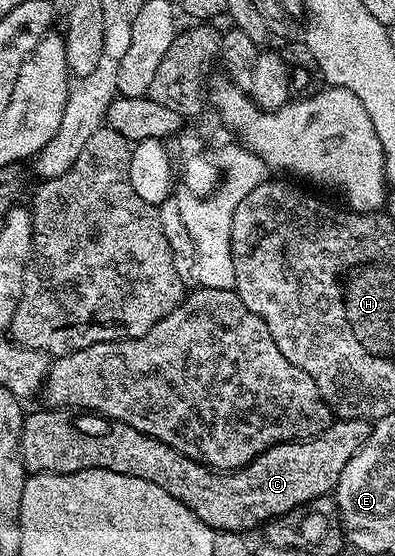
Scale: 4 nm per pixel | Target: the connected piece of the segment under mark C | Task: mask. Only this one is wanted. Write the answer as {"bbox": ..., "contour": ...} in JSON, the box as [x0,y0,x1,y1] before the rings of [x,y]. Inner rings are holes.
{"bbox":[22,407,372,534],"contour":[[[44,407],[41,413],[29,412],[24,418],[22,427],[22,459],[29,474],[34,473],[74,473],[101,469],[114,471],[118,475],[130,475],[134,479],[146,479],[146,483],[154,483],[154,487],[162,487],[166,495],[174,495],[202,523],[209,525],[213,531],[243,534],[244,529],[256,529],[281,517],[291,509],[299,509],[301,505],[316,497],[331,494],[342,475],[342,467],[350,463],[350,459],[366,443],[372,433],[372,425],[358,419],[336,419],[324,432],[308,441],[287,441],[267,449],[258,455],[243,469],[217,471],[209,469],[200,461],[184,457],[174,447],[146,435],[142,431],[134,431],[126,423],[111,421],[99,413],[69,411]]]}

